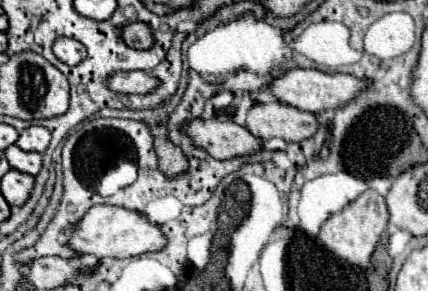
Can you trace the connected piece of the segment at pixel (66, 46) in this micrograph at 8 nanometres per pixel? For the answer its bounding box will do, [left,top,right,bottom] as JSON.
[53,36,87,66]

